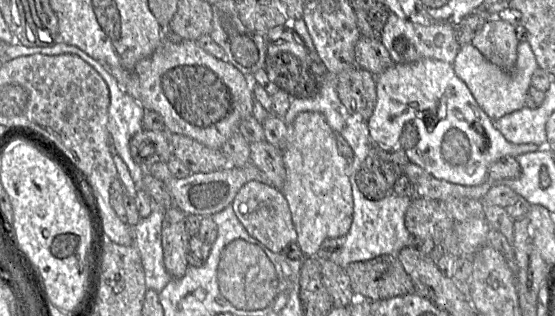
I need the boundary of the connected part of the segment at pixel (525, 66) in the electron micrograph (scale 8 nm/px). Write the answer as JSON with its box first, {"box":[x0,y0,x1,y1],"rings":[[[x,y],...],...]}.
{"box":[453,41,538,121],"rings":[[[528,41],[519,42],[517,61],[509,72],[489,62],[472,44],[461,46],[453,63],[457,76],[467,85],[478,105],[493,121],[526,106],[526,94],[532,85],[531,77],[538,67]]]}

